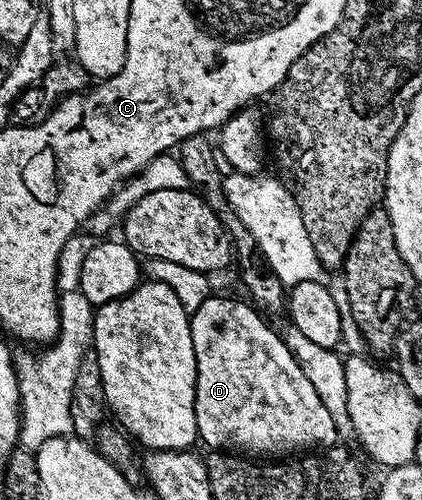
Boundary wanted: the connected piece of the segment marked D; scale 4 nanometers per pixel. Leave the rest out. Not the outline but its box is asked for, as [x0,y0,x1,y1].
[190,296,339,456]

